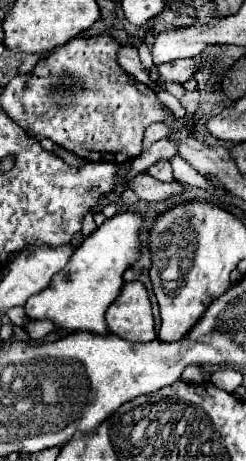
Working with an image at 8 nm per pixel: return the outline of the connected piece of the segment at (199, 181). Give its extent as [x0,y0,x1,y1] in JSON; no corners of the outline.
[169,156,226,196]

